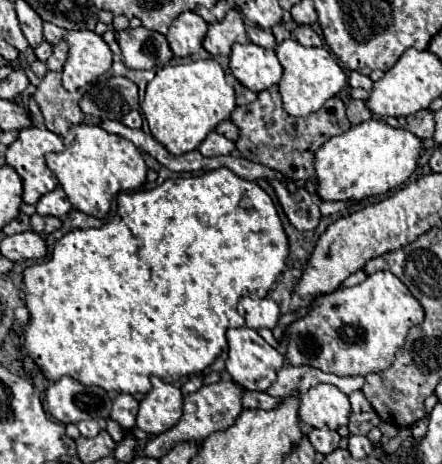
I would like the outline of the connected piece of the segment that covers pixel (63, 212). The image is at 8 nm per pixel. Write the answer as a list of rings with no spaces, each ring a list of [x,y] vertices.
[[[56,187],[54,191],[46,193],[40,197],[40,201],[36,203],[36,213],[38,215],[54,215],[54,217],[66,217],[70,213],[72,205],[66,199],[66,193],[62,191],[62,187]]]

